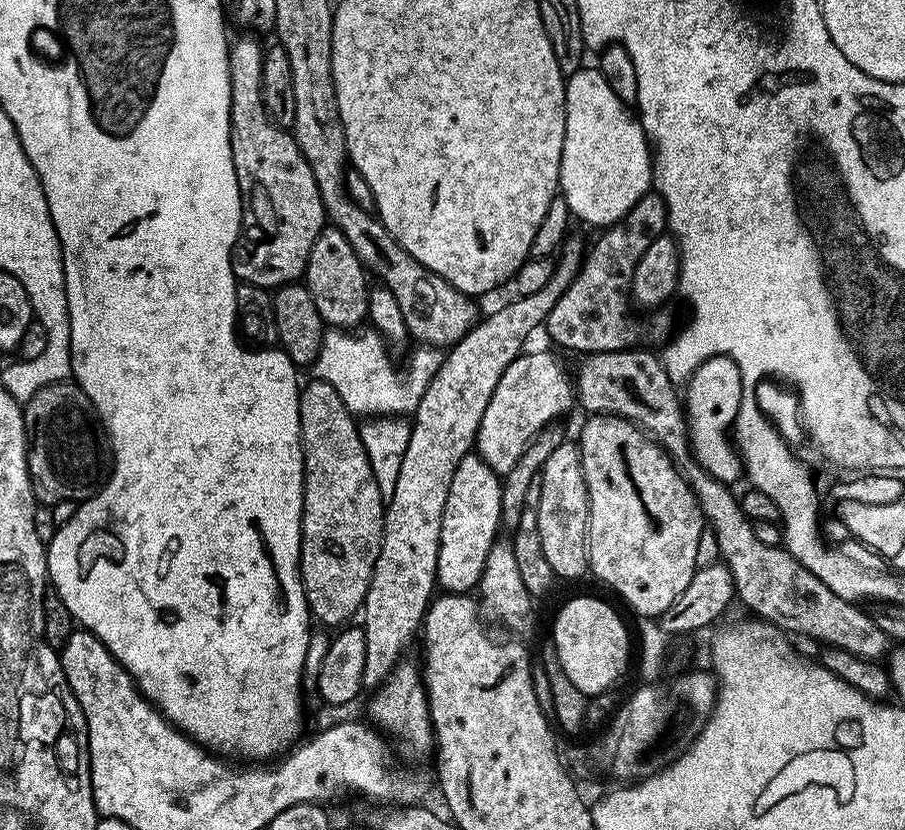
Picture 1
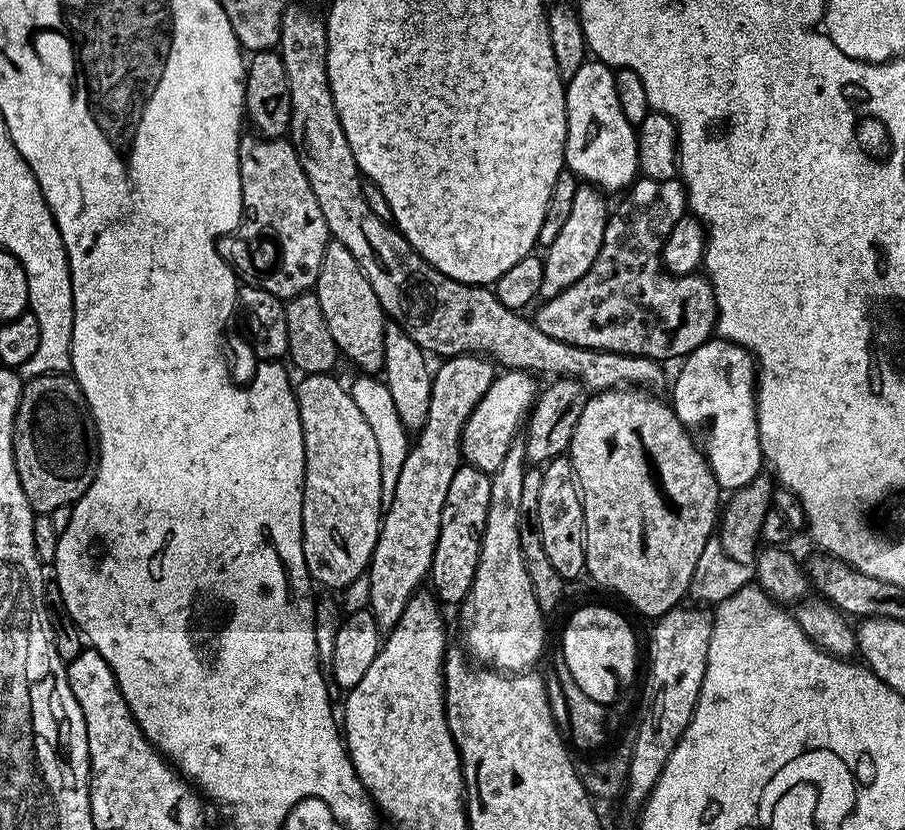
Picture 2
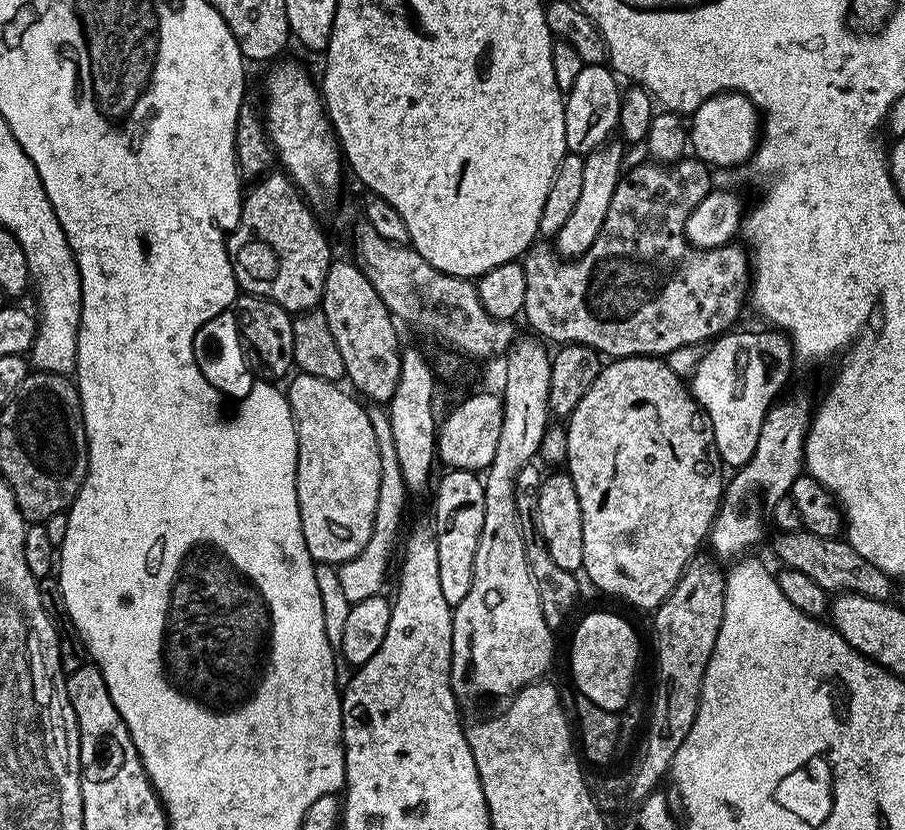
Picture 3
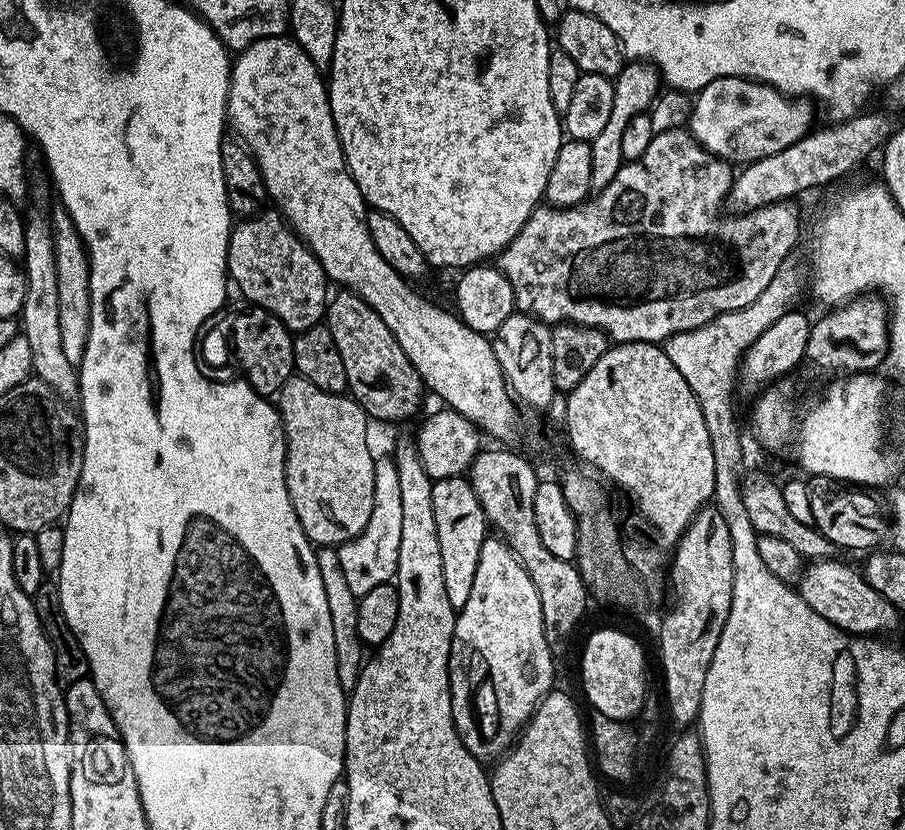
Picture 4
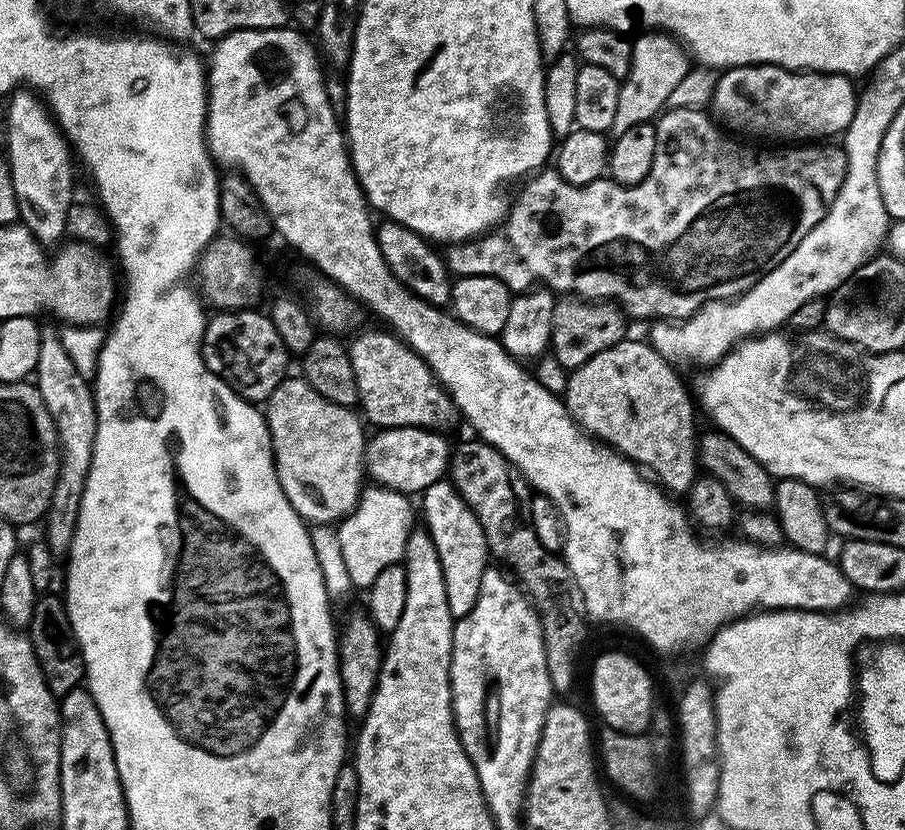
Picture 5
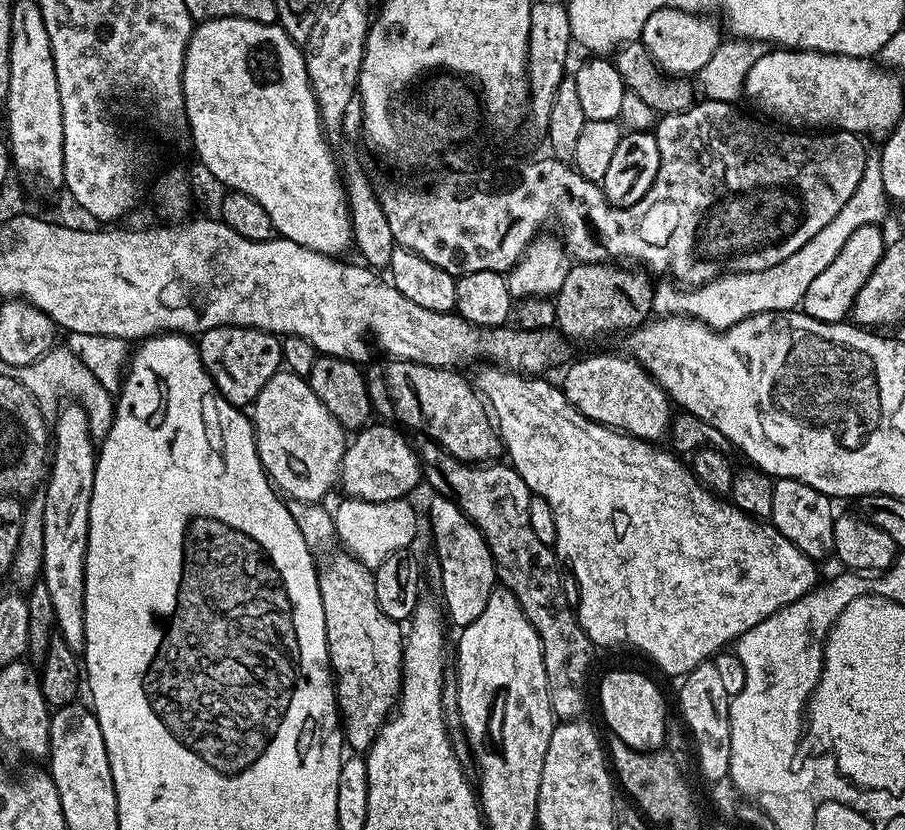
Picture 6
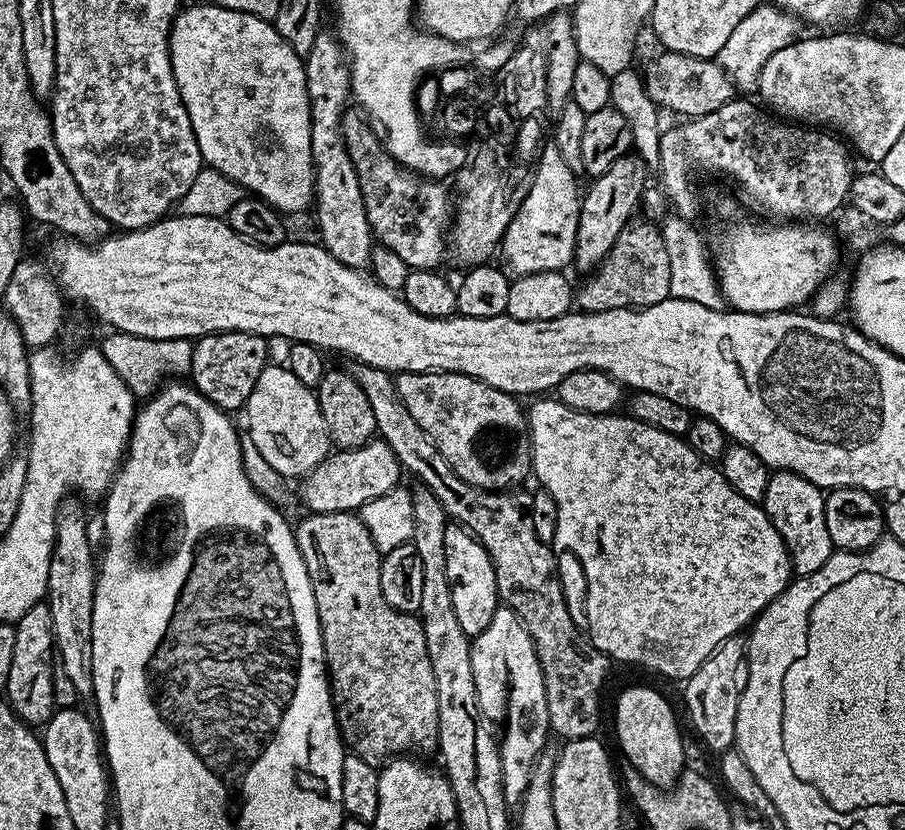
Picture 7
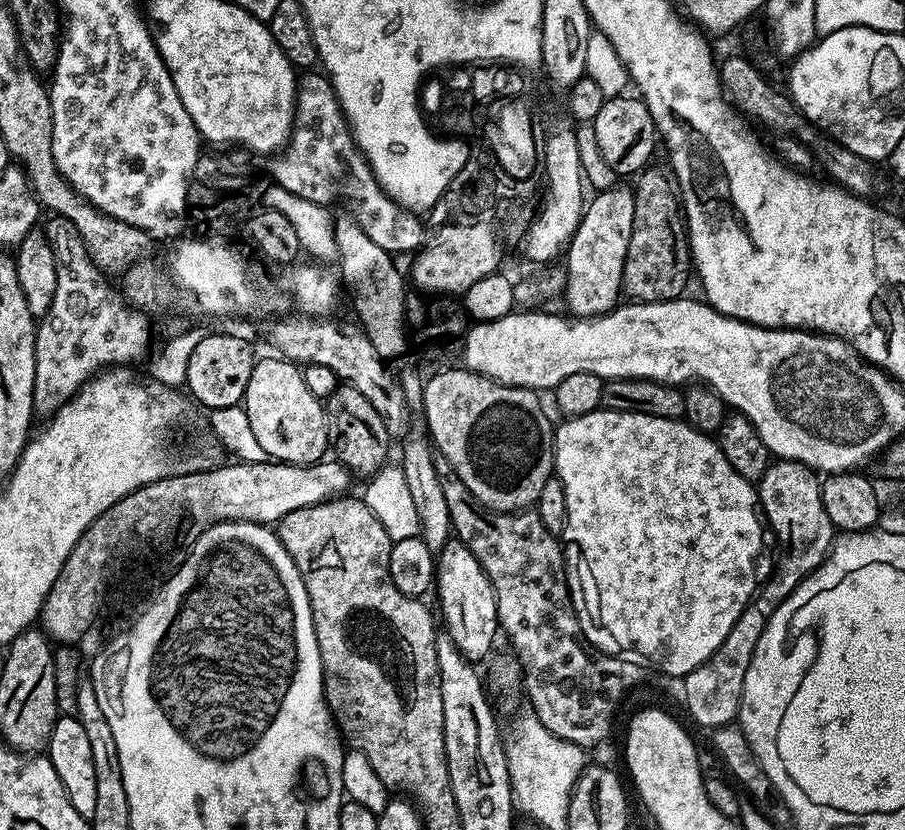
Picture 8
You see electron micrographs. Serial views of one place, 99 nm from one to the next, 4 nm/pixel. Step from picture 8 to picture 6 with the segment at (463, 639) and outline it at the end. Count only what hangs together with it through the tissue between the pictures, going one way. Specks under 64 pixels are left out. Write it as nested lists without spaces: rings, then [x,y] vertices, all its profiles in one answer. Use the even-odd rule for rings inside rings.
[[[433,495],[428,504],[428,520],[432,523],[432,544],[436,547],[435,559],[440,566],[438,587],[444,591],[443,607],[446,616],[456,623],[457,629],[470,626],[482,610],[486,610],[486,602],[490,602],[492,589],[497,587],[496,564],[484,535],[462,514],[460,507],[450,498]],[[448,607],[448,608],[447,608]]]

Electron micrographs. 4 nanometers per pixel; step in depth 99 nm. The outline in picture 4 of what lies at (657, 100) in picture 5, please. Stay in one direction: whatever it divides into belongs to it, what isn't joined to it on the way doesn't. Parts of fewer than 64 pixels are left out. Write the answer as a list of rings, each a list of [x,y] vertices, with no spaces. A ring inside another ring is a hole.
[[[633,60],[625,63],[624,69],[612,80],[614,106],[610,106],[610,118],[606,127],[598,133],[598,138],[590,141],[590,182],[593,189],[605,188],[614,182],[614,174],[625,164],[622,154],[622,132],[635,115],[647,113],[662,92],[660,71],[655,64],[646,60]]]

